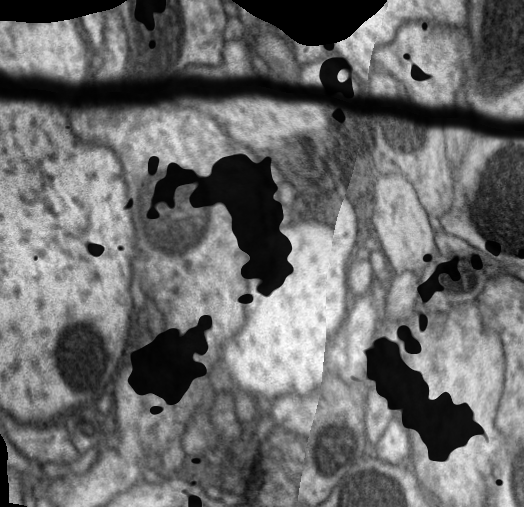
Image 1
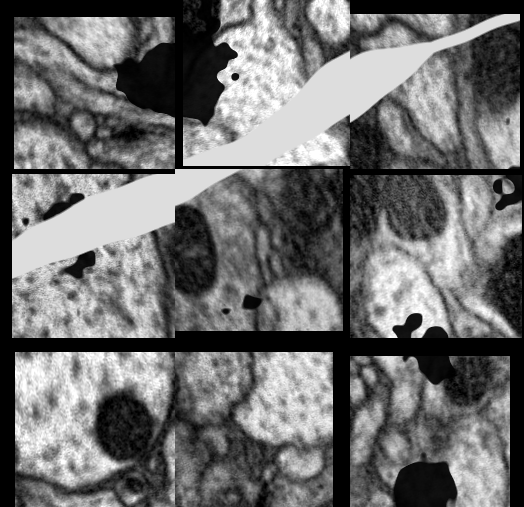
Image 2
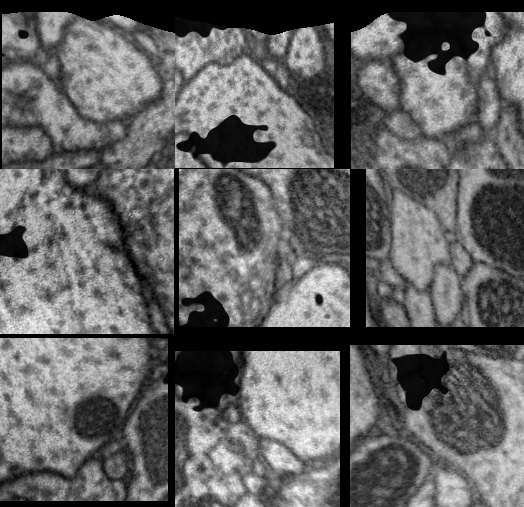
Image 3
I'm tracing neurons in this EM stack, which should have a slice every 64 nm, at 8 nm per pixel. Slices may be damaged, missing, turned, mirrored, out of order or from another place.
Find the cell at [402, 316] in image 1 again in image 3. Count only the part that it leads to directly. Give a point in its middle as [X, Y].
[447, 293]

